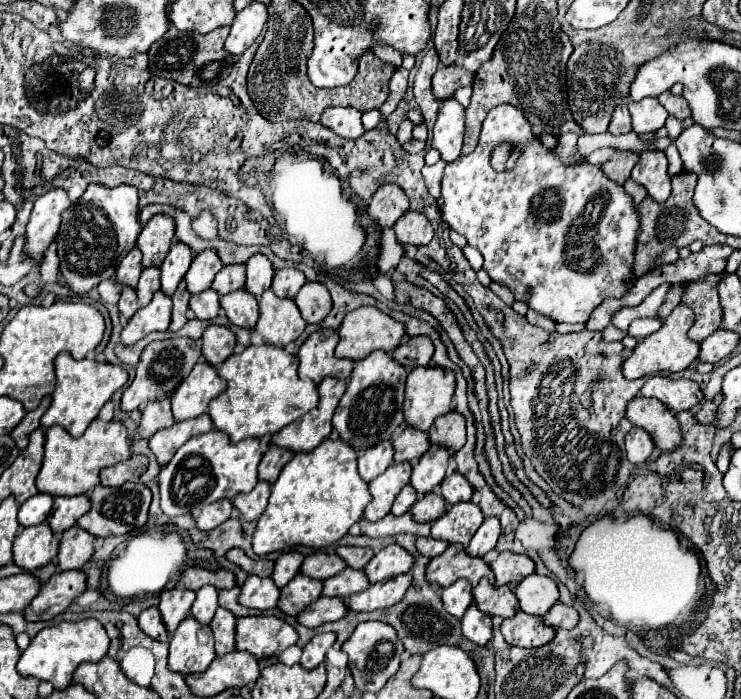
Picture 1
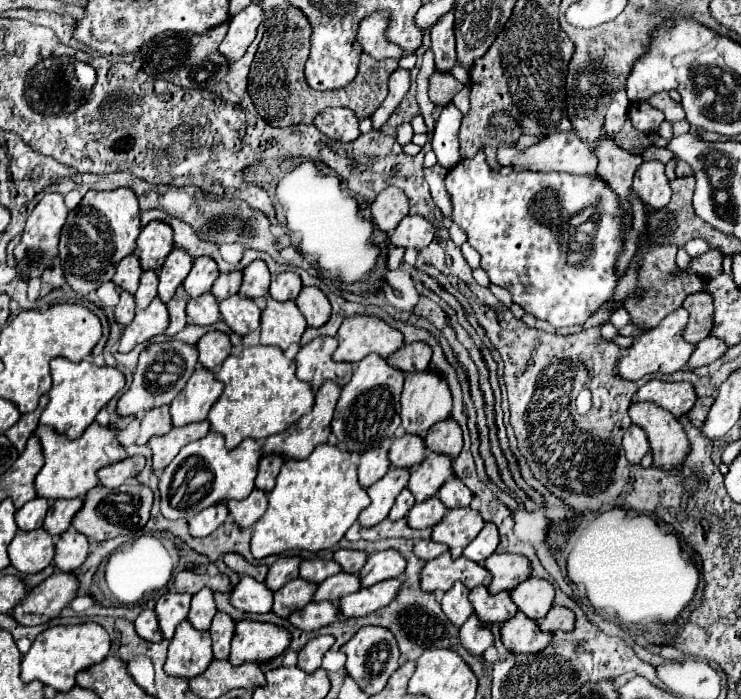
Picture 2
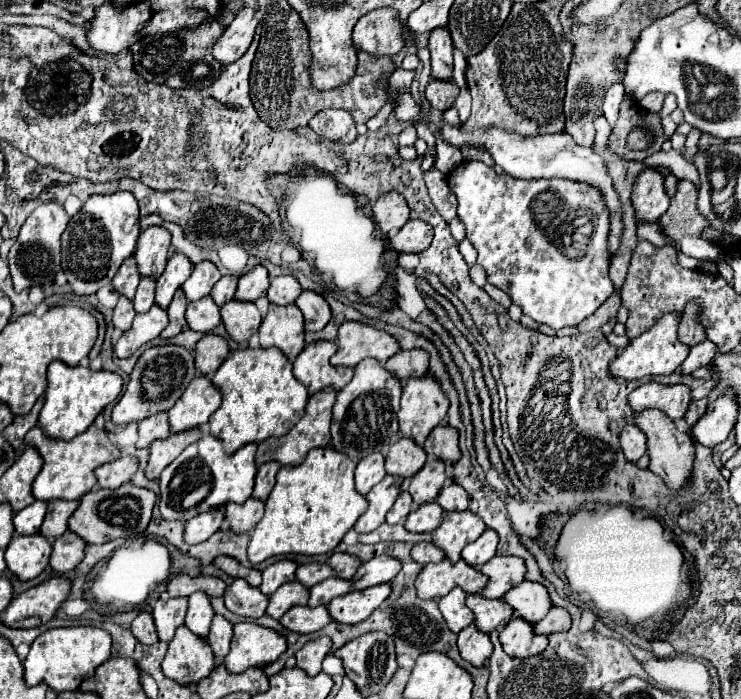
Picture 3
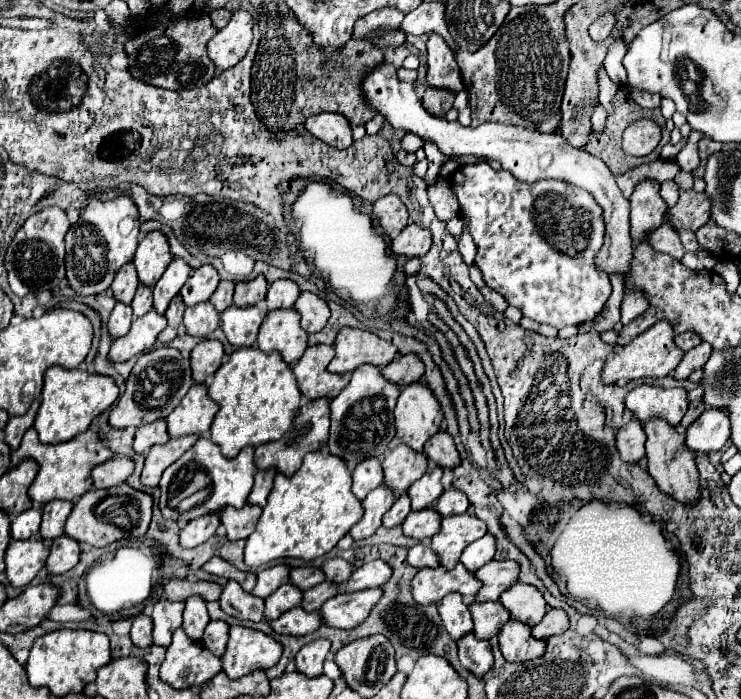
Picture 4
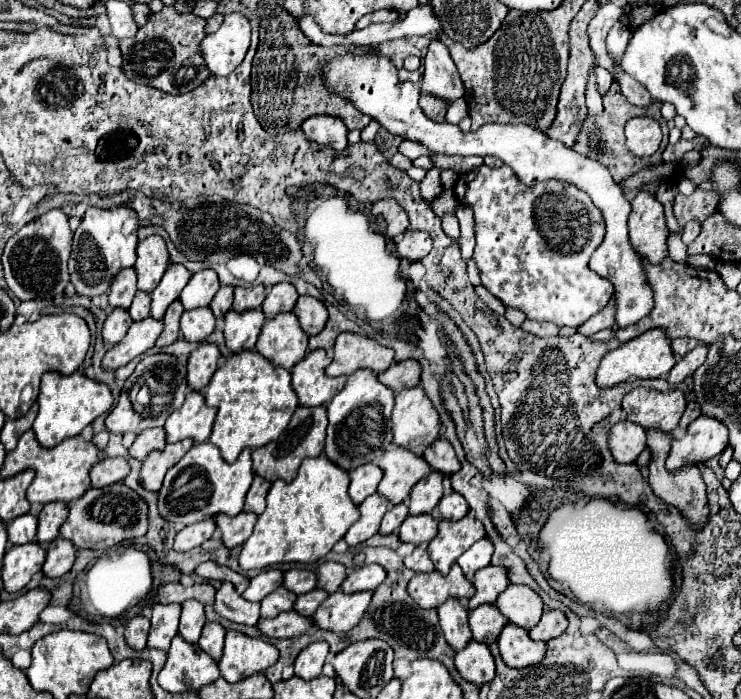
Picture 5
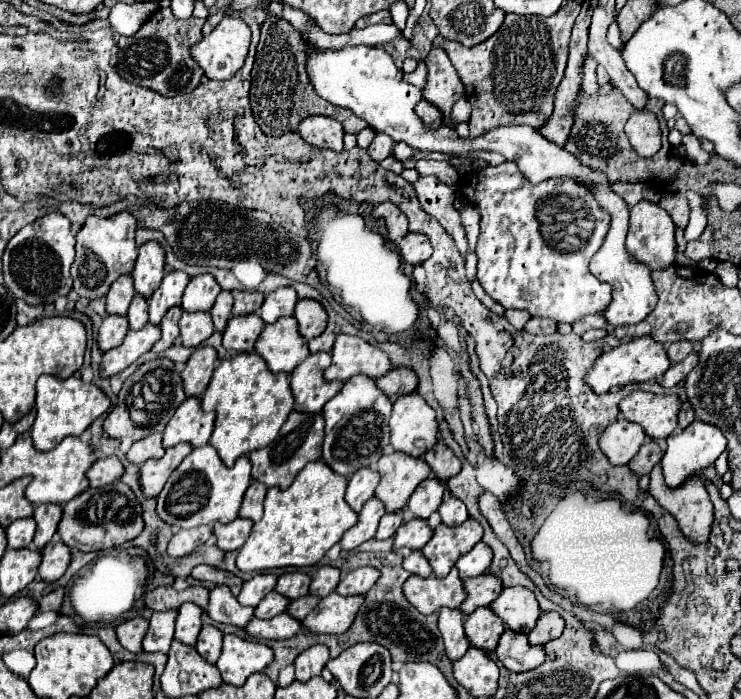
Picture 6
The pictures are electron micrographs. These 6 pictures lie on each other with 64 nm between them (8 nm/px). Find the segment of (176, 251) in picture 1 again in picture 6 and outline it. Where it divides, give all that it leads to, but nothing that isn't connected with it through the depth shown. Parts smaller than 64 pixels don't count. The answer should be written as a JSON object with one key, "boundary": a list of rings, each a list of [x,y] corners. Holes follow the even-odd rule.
{"boundary":[[[170,270],[160,288],[148,298],[148,312],[150,312],[150,322],[152,324],[160,324],[160,320],[164,318],[164,314],[168,312],[168,308],[178,306],[182,302],[182,292],[188,284],[188,274],[184,270]]]}

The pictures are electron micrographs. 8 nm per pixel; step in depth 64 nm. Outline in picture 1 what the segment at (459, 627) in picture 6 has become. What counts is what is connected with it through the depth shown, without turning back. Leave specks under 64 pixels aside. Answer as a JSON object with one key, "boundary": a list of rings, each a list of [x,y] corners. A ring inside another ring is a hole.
{"boundary":[[[460,578],[454,584],[442,588],[442,602],[444,602],[444,608],[452,616],[462,618],[466,608],[472,604],[472,584],[468,580]]]}

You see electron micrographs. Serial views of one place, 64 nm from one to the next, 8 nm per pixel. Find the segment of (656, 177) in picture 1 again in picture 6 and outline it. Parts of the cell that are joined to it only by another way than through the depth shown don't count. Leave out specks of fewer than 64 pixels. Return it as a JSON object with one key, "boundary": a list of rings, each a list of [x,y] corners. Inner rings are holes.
{"boundary":[[[640,200],[634,208],[630,208],[630,228],[628,228],[626,248],[634,256],[634,260],[646,264],[650,270],[674,264],[676,242],[674,242],[674,222],[670,214],[656,202]]]}

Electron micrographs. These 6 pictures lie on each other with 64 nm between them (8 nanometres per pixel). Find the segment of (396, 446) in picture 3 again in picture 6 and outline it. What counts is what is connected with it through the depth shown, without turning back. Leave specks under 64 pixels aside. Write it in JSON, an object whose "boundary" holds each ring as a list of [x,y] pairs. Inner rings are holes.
{"boundary":[[[404,452],[384,454],[378,460],[380,484],[376,486],[376,498],[384,502],[388,512],[396,512],[406,506],[416,486],[428,478],[430,468],[422,458],[406,456]]]}

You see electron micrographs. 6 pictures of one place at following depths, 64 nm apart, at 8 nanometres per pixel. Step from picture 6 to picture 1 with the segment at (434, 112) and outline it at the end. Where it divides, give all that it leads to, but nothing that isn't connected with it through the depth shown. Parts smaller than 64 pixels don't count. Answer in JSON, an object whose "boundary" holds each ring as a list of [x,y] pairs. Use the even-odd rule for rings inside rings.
{"boundary":[[[452,64],[452,66],[440,66],[432,78],[432,92],[436,92],[436,98],[448,98],[454,94],[460,86],[472,86],[474,72],[468,72],[466,68]]]}

